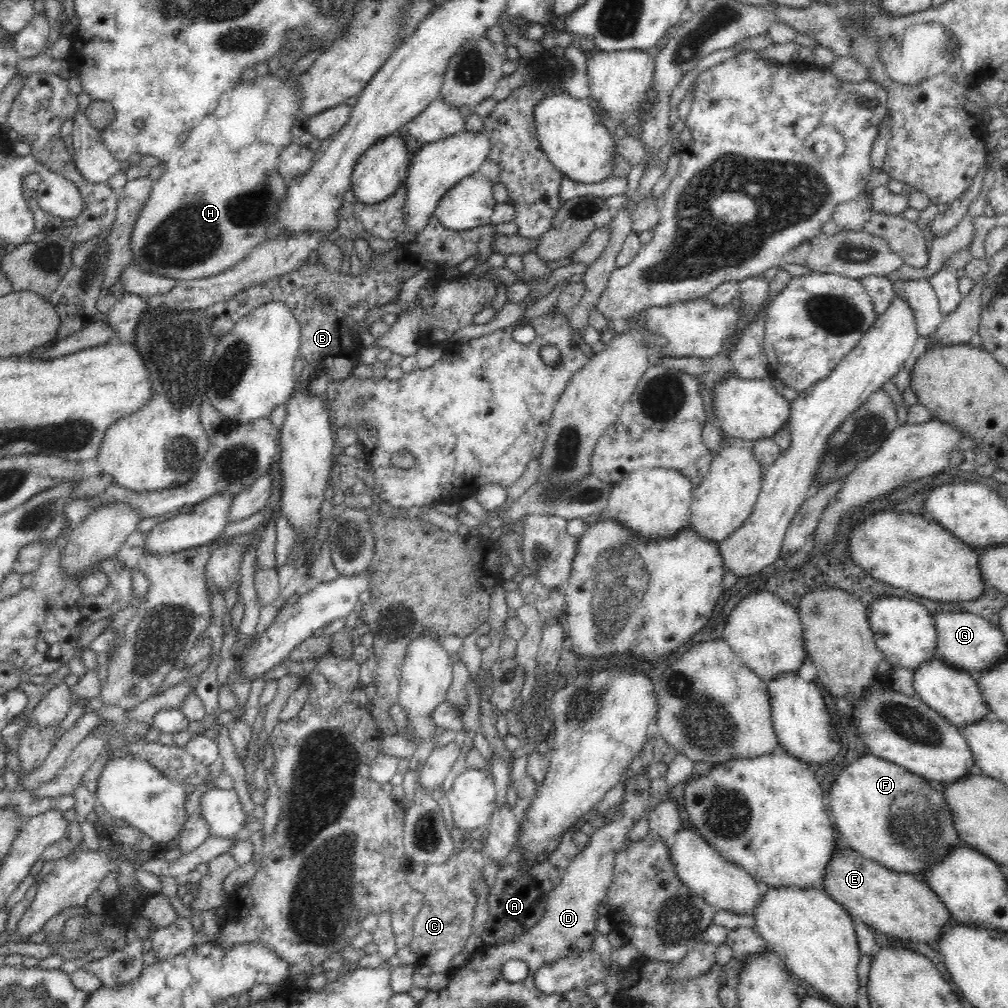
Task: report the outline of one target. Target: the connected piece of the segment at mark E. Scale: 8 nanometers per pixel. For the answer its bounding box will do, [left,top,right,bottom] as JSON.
[821,848,953,946]

